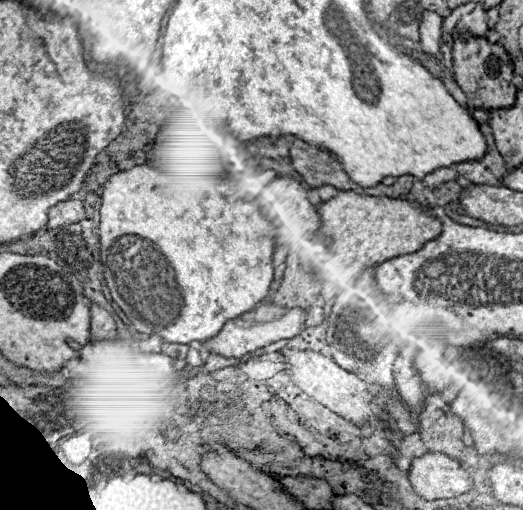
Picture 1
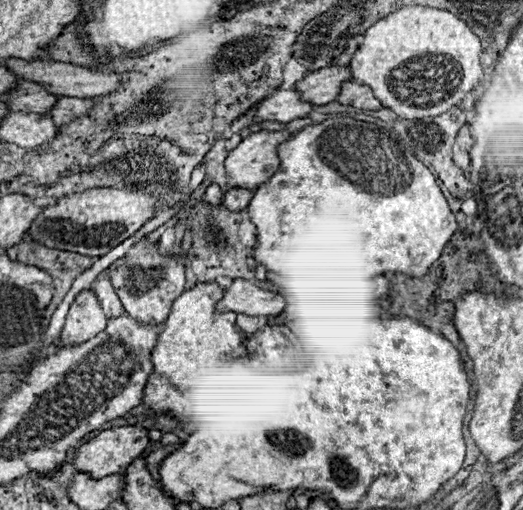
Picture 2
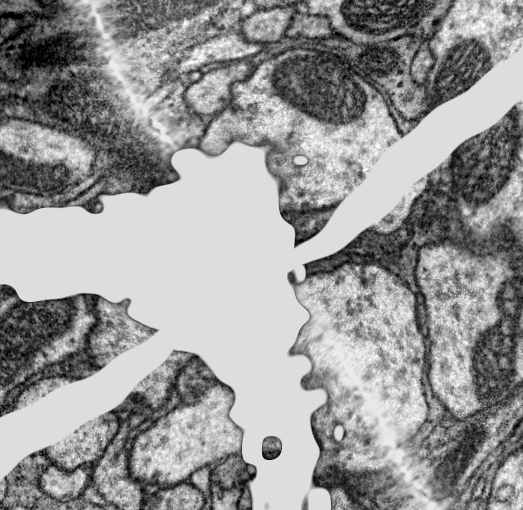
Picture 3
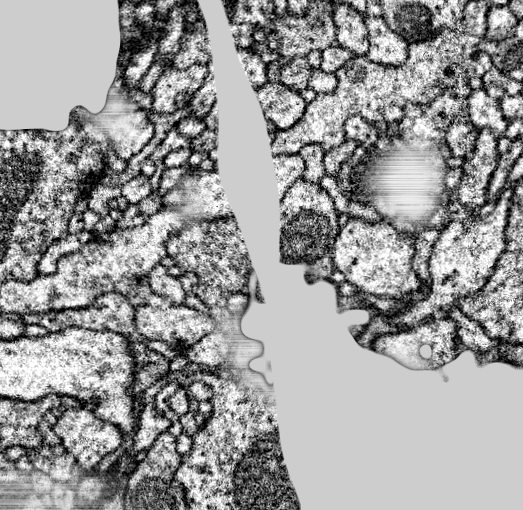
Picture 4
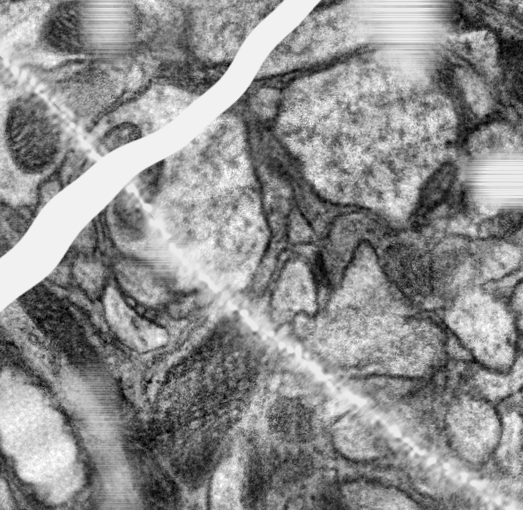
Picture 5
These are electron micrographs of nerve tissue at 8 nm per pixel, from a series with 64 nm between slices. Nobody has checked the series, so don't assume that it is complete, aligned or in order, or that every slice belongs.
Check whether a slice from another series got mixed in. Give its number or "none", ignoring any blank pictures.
4

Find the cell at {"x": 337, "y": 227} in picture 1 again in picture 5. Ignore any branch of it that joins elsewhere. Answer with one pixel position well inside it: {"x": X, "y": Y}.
{"x": 369, "y": 330}

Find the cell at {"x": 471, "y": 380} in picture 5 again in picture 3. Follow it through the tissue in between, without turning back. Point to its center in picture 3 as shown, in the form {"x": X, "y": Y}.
{"x": 111, "y": 472}

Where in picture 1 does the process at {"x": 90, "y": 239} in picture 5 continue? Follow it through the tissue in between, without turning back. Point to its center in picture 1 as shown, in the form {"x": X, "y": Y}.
{"x": 103, "y": 325}

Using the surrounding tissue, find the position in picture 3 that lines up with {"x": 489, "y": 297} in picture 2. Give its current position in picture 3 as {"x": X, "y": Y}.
{"x": 450, "y": 258}

